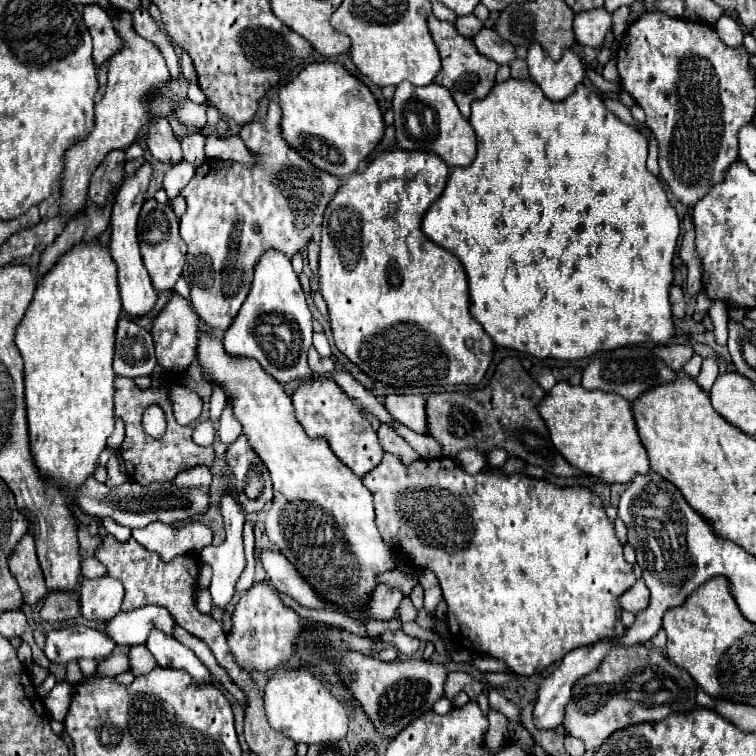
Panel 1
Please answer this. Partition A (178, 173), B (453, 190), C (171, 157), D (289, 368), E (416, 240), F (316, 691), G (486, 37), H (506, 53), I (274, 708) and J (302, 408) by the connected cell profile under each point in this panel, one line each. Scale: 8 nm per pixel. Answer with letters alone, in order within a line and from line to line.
A
B
C
D
E
F I
G H
J

